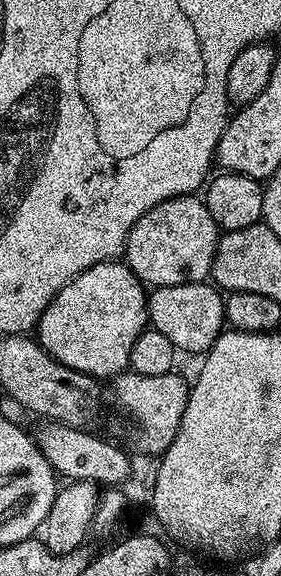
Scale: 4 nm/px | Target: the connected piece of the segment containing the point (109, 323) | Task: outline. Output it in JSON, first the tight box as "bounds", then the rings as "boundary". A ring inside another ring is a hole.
{"bounds":[35,261,149,381],"boundary":[[[110,261],[96,263],[91,269],[83,269],[79,277],[65,283],[63,289],[47,305],[35,328],[35,338],[41,347],[55,361],[67,365],[84,375],[92,375],[98,381],[116,377],[128,368],[131,361],[131,345],[146,330],[149,323],[147,287],[138,279],[137,274],[124,262]]]}

